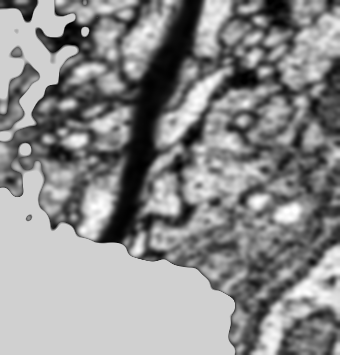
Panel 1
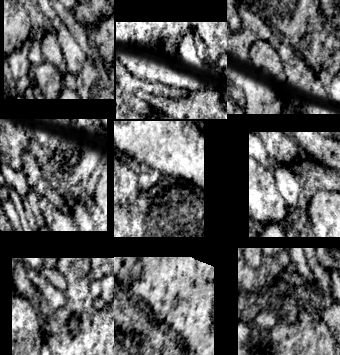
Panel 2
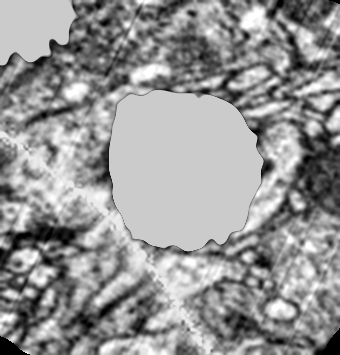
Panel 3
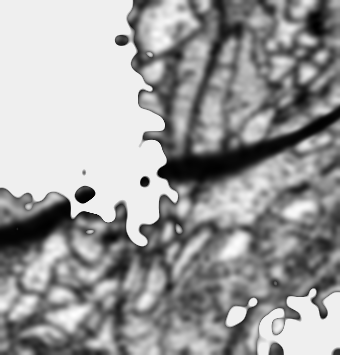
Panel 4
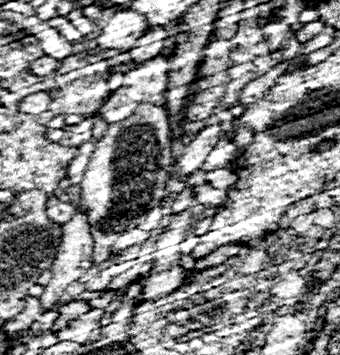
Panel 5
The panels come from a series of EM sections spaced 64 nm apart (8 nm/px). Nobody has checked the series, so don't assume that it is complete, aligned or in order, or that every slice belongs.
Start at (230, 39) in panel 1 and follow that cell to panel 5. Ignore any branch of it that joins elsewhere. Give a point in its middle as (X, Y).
(277, 34)

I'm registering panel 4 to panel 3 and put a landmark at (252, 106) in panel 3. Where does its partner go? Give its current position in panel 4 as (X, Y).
(130, 276)

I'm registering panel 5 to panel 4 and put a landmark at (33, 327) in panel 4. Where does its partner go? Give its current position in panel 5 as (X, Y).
(49, 348)

